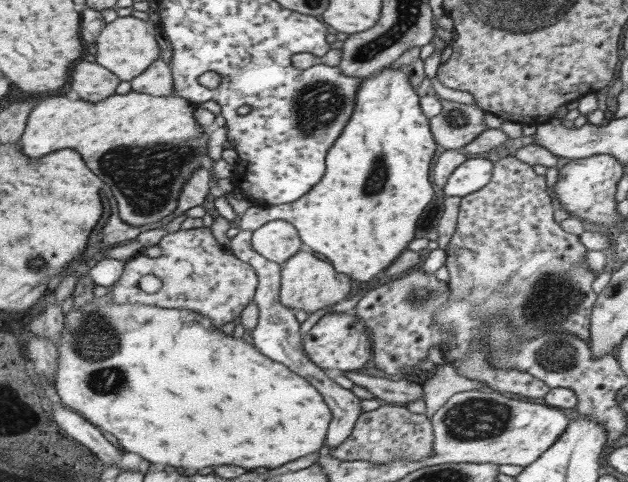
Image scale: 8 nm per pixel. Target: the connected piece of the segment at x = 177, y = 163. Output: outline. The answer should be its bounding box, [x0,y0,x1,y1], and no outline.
[18,91,212,227]

